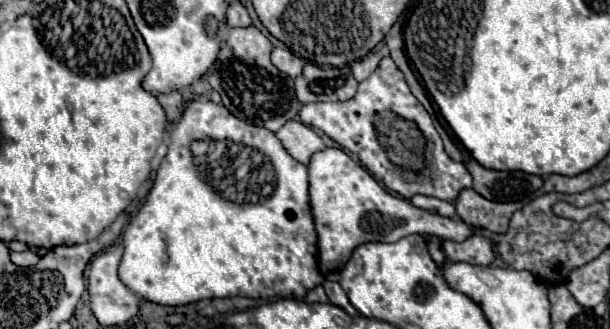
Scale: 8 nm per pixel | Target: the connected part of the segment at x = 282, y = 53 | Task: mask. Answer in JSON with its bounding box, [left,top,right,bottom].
[272,47,304,77]

